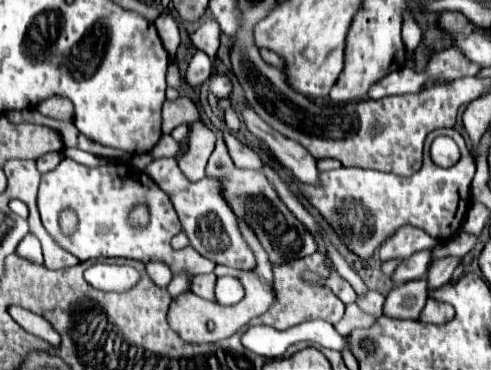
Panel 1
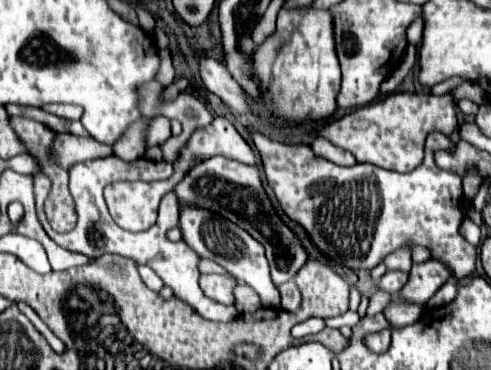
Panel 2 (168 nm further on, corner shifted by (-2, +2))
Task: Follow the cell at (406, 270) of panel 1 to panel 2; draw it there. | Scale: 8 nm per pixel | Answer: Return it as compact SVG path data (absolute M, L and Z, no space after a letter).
M387 271L381 279L379 279L379 283L377 283L377 287L381 289L381 291L387 291L389 295L397 295L399 293L399 289L407 283L407 273L401 273L401 271Z

